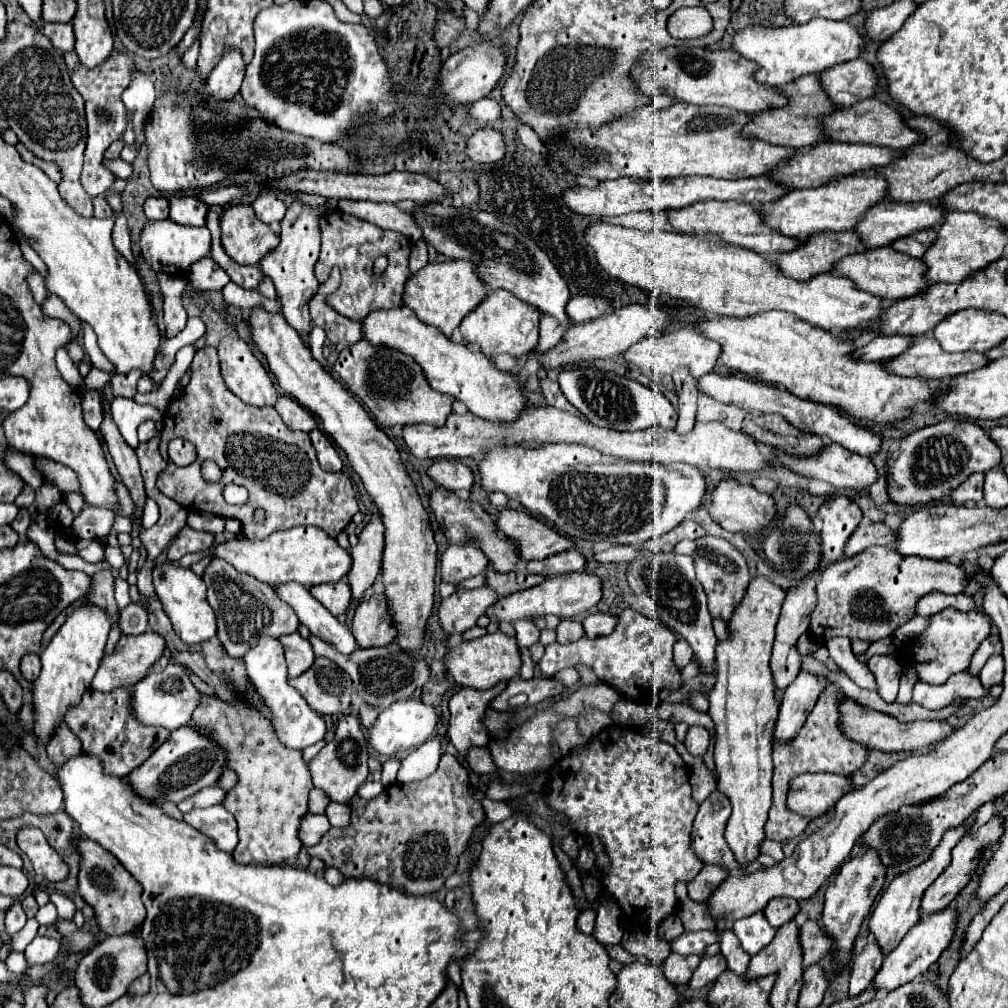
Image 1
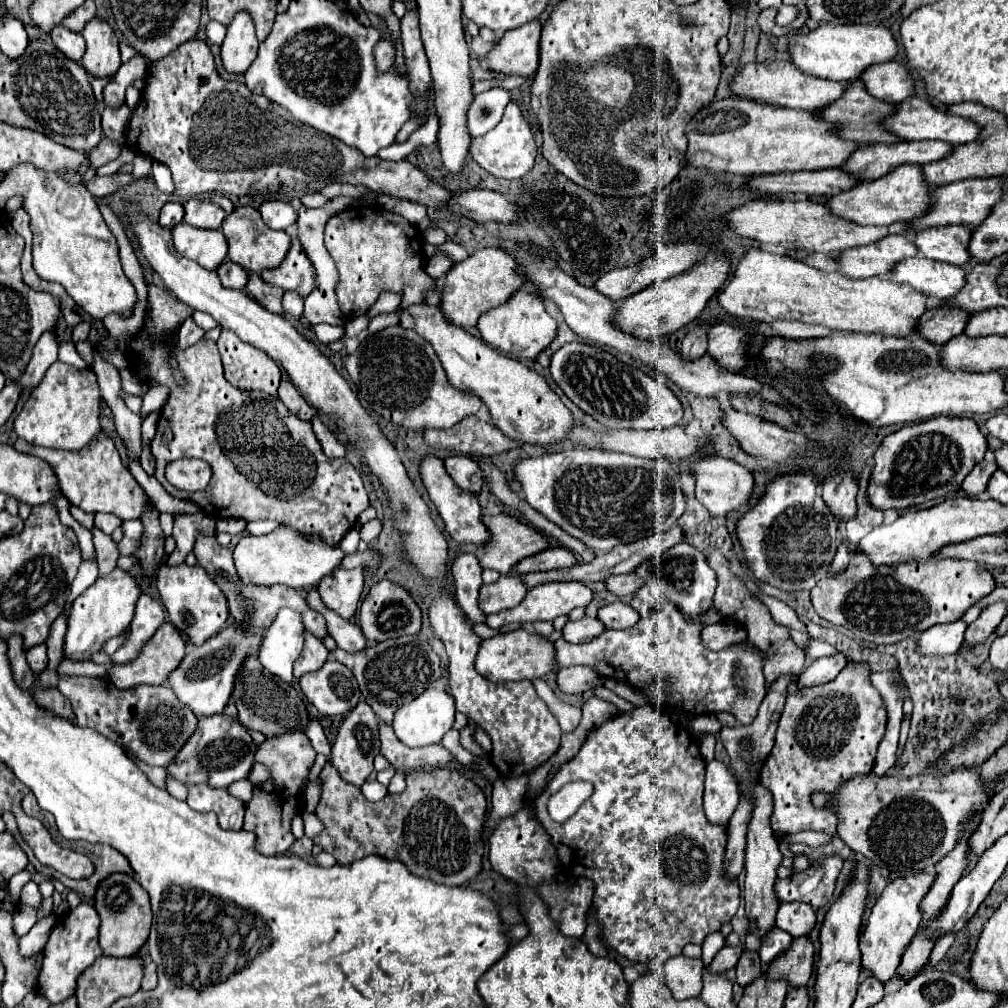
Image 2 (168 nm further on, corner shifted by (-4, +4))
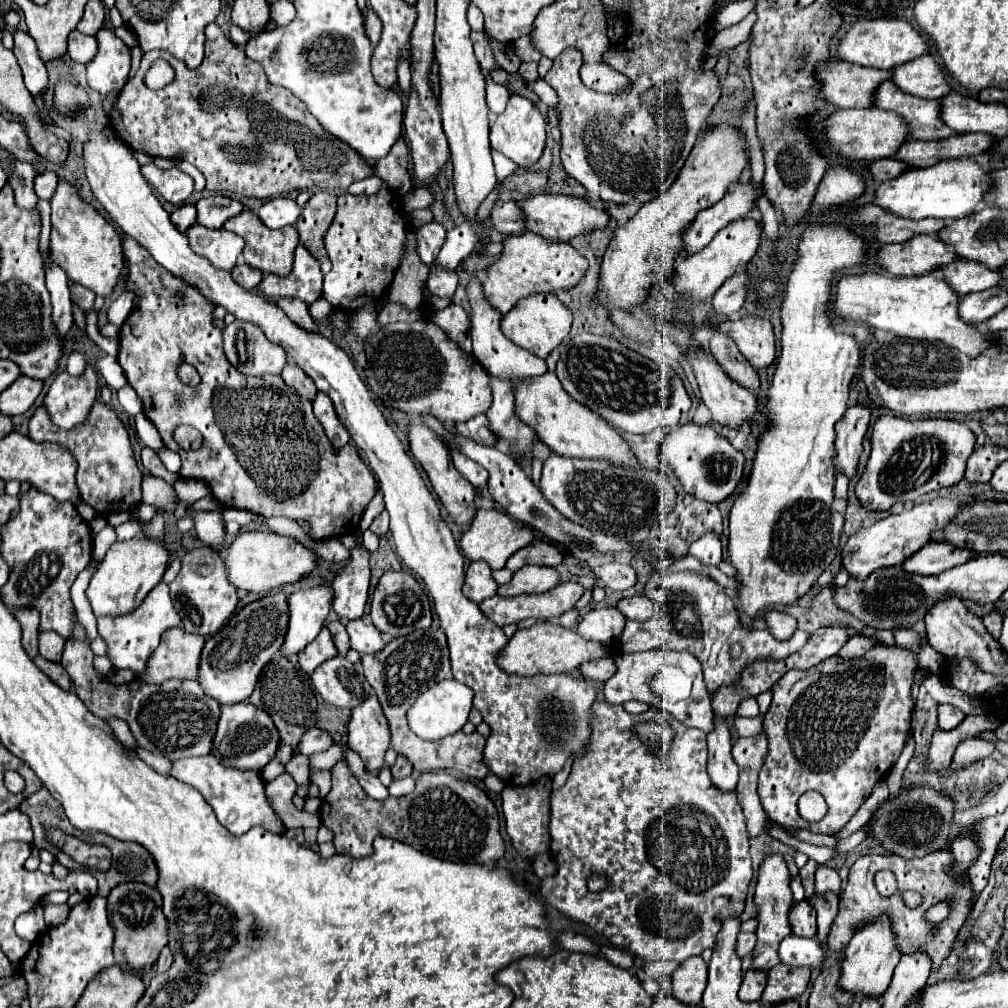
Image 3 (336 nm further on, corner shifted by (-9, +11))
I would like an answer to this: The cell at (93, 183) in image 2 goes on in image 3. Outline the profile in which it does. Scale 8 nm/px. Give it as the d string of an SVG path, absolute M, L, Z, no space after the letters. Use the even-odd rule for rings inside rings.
M147 164L141 166L141 174L143 178L153 184L155 190L159 190L159 194L171 202L171 204L185 204L187 198L193 194L193 178L177 168L171 170L159 170L155 164Z

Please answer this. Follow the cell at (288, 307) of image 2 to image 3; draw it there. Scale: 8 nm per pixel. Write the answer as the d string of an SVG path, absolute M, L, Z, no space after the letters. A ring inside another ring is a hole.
M319 298L317 302L313 302L313 304L309 306L309 312L311 312L311 316L313 316L315 320L327 322L327 316L333 312L333 306L331 306L325 298Z

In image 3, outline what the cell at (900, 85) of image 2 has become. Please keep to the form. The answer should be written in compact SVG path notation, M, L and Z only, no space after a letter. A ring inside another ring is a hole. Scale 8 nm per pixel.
M933 56L917 58L905 66L893 68L893 82L897 82L897 86L901 86L907 94L929 100L943 98L951 92L943 70Z

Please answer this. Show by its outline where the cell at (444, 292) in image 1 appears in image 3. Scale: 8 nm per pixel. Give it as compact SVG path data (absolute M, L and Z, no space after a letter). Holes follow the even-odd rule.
M523 232L519 236L509 236L501 258L487 268L483 280L485 298L499 308L503 314L513 310L519 300L537 292L557 292L571 290L577 286L587 272L587 260L569 242L547 240L535 232Z

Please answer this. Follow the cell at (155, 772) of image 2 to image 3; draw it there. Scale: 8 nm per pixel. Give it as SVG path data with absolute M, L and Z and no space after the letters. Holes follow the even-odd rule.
M109 718L109 720L107 720L107 724L109 724L109 726L111 726L111 730L115 732L115 736L117 736L117 738L119 738L119 740L129 748L129 750L133 750L133 746L135 746L137 742L135 742L135 738L133 738L133 734L131 734L129 726L127 726L123 720L117 720L117 718L115 718L115 720L113 720L113 718Z

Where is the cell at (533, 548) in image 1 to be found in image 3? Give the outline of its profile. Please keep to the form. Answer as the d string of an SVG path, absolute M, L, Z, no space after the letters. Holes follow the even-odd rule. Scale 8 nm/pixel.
M479 508L469 530L463 532L459 546L469 560L485 560L491 566L491 570L499 570L499 568L505 568L505 562L511 554L525 548L531 540L533 540L531 530L519 522L513 522L513 518L509 518L507 514L503 514L495 508L491 508L491 510Z

